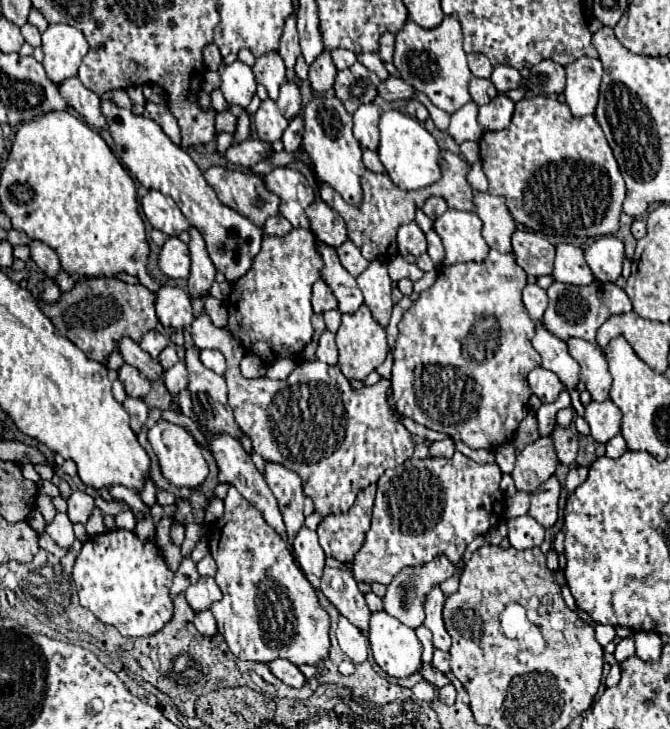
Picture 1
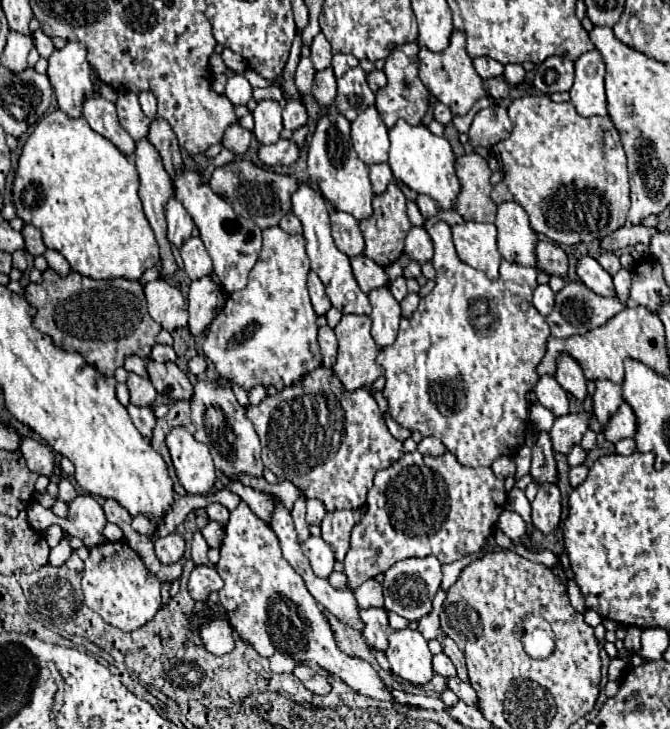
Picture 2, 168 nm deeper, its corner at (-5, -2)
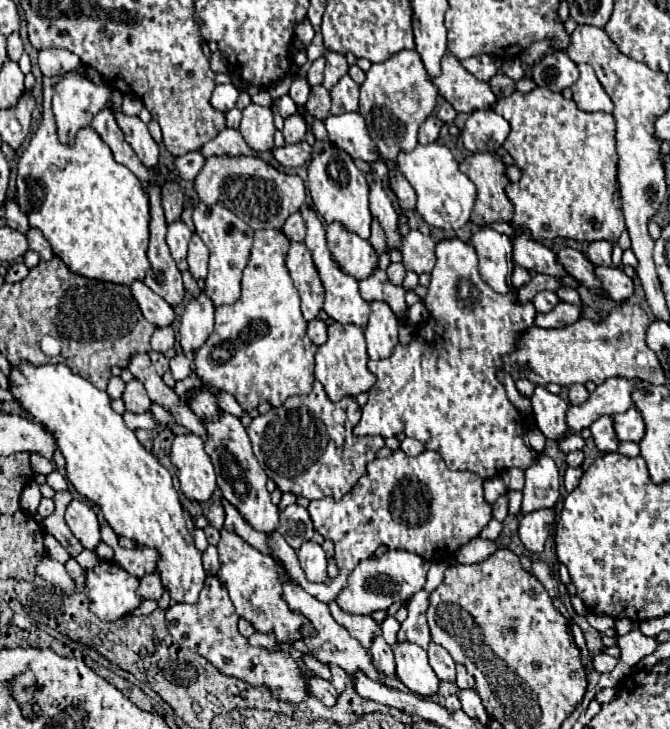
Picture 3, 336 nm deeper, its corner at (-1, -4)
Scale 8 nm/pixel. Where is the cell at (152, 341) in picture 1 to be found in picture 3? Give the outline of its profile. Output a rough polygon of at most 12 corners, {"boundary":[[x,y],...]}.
{"boundary":[[151,351],[151,363],[159,375],[169,371],[163,353]]}

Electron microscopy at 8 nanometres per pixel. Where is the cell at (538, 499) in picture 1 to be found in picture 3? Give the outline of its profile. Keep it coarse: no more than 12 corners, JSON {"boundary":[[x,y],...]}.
{"boundary":[[553,509],[527,513],[519,539],[531,553],[541,553],[555,523]]}

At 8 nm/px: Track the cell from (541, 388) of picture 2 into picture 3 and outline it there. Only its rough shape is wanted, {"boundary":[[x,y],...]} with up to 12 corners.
{"boundary":[[537,385],[531,397],[535,423],[547,439],[567,433],[569,405]]}

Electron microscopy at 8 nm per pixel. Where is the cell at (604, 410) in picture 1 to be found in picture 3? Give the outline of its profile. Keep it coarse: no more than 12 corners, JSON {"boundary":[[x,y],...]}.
{"boundary":[[637,409],[613,417],[619,441],[639,443],[645,423]]}

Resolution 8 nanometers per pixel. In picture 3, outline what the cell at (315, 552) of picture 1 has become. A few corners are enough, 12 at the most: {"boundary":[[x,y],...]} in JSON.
{"boundary":[[303,543],[299,565],[311,583],[327,579],[327,557],[321,545]]}

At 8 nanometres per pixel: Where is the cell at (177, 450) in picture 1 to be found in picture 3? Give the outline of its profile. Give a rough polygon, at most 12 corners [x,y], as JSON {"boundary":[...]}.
{"boundary":[[177,435],[171,461],[189,501],[217,489],[199,435]]}

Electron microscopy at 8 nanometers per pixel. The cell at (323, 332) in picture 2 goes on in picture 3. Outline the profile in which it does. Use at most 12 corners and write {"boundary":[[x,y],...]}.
{"boundary":[[321,319],[307,325],[307,335],[315,345],[327,341],[327,325]]}

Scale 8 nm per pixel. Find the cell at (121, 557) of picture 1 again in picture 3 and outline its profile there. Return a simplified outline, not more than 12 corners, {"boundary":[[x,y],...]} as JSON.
{"boundary":[[111,561],[87,571],[89,609],[101,621],[141,605],[137,577]]}

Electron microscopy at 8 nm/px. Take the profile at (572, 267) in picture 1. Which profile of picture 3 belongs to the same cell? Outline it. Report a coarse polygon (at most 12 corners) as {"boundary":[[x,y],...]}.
{"boundary":[[597,267],[603,289],[615,303],[635,293],[635,281],[619,267]]}

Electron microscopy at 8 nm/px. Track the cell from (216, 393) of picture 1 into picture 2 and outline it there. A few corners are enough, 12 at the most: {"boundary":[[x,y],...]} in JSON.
{"boundary":[[197,381],[195,439],[229,479],[263,475],[261,443],[229,387]]}

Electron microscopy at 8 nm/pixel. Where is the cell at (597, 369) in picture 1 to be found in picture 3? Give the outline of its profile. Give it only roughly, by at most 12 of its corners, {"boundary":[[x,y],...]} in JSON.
{"boundary":[[603,415],[593,421],[595,445],[601,453],[617,451],[613,419]]}

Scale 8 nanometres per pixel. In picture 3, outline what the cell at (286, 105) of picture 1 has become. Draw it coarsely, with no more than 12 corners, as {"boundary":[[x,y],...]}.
{"boundary":[[287,117],[283,135],[287,145],[305,141],[307,123]]}

